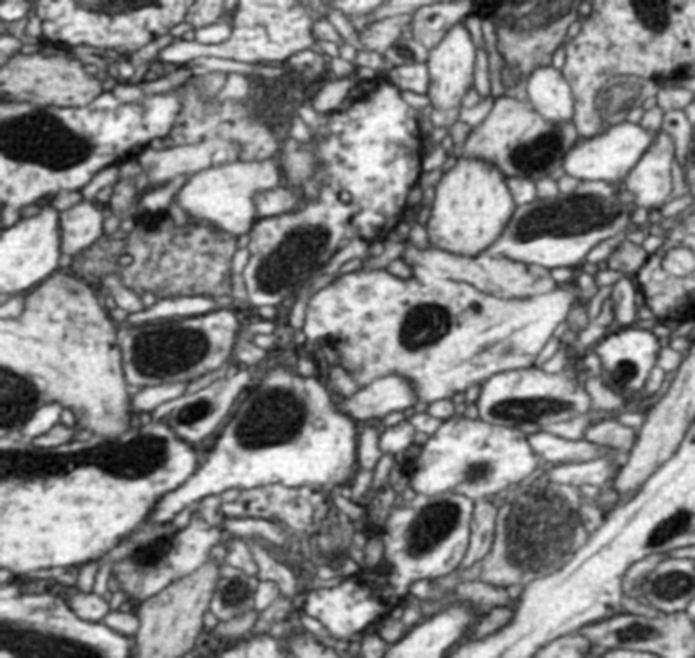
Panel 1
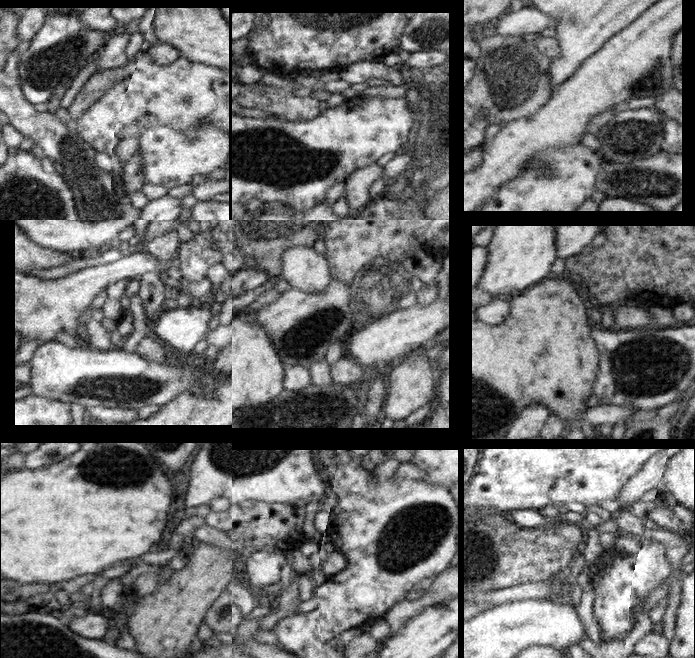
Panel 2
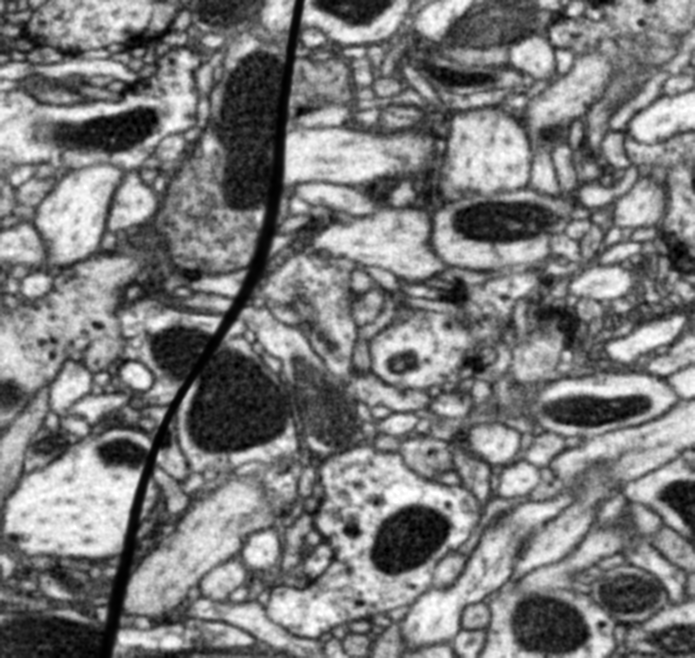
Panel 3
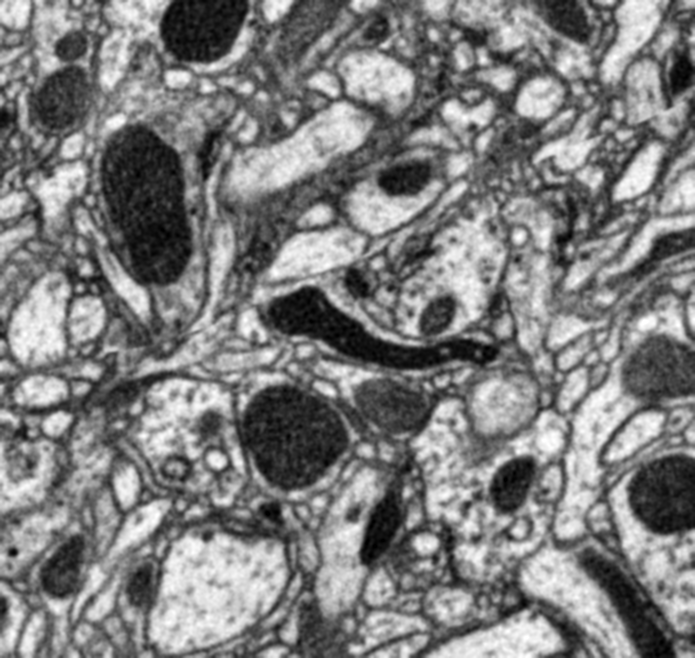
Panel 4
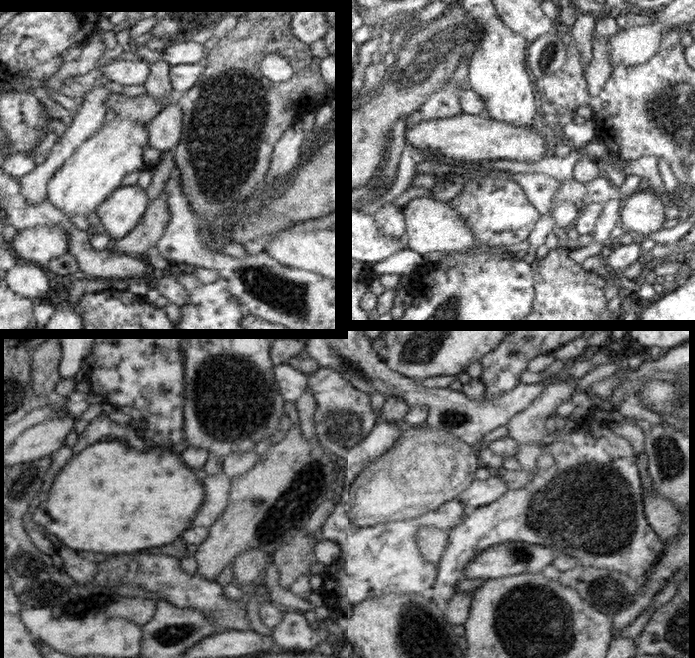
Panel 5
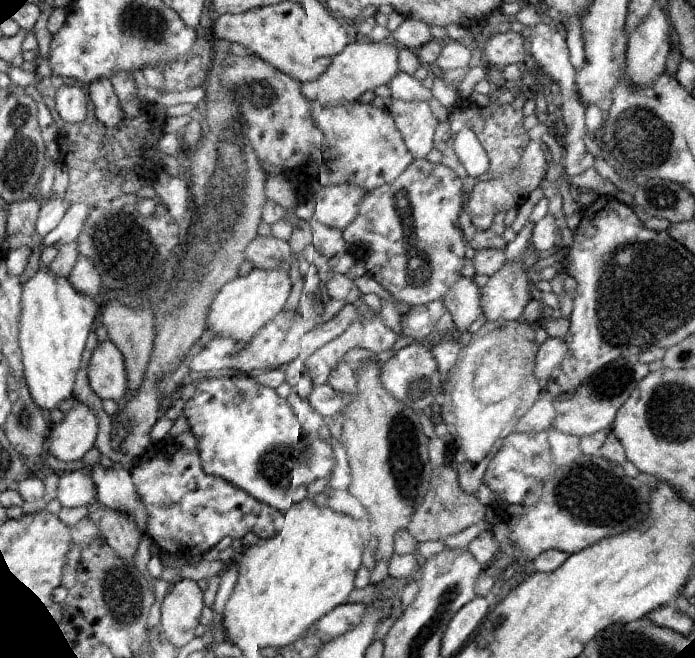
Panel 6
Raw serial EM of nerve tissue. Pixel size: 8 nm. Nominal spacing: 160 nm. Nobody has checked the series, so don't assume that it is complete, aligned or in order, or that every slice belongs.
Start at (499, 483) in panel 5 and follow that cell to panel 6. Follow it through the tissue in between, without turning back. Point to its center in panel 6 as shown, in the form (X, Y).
(550, 354)

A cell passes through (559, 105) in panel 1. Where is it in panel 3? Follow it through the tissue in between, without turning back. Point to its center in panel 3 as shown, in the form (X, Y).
(535, 56)

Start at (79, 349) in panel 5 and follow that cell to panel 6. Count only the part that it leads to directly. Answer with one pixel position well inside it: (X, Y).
(115, 487)

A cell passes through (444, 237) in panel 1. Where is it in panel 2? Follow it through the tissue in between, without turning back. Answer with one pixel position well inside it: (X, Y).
(242, 368)

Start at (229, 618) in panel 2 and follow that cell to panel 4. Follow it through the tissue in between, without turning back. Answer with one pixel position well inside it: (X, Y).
(381, 589)

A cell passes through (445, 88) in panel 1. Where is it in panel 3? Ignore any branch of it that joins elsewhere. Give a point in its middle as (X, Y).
(434, 23)

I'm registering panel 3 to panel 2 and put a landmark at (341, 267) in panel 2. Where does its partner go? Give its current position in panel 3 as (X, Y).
(579, 68)

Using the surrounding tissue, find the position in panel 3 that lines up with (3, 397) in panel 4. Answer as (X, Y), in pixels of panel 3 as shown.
(6, 229)

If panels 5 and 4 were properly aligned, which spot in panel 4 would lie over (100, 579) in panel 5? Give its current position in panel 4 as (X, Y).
(249, 654)

